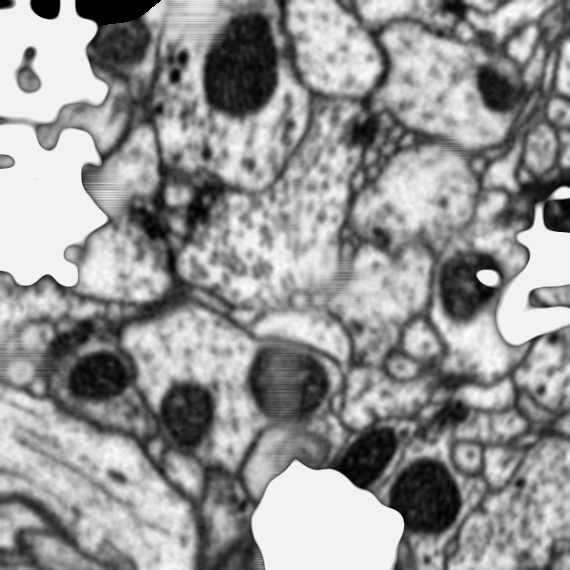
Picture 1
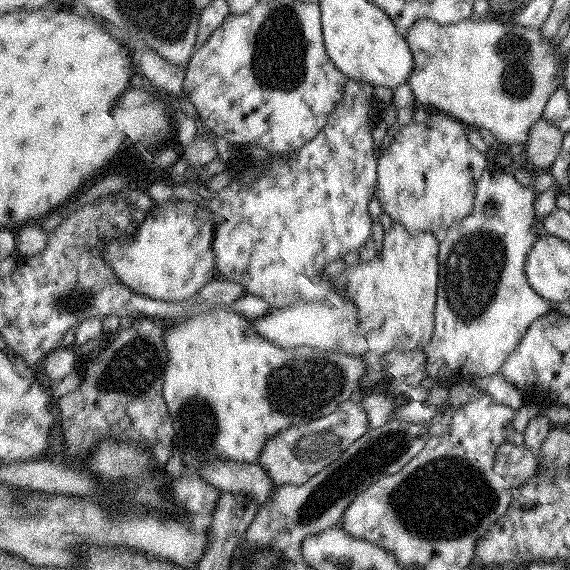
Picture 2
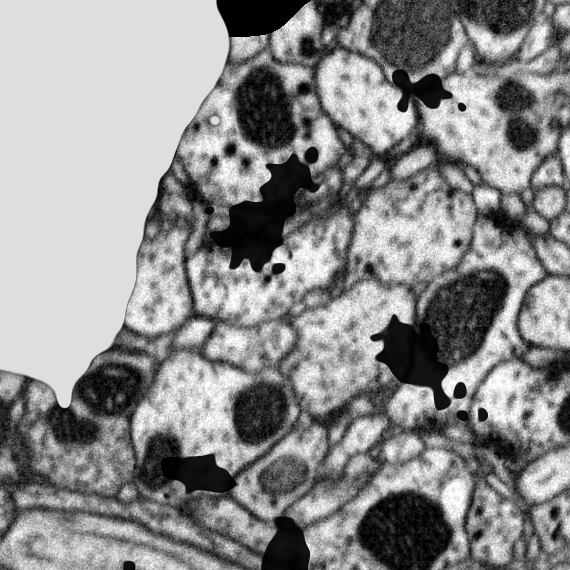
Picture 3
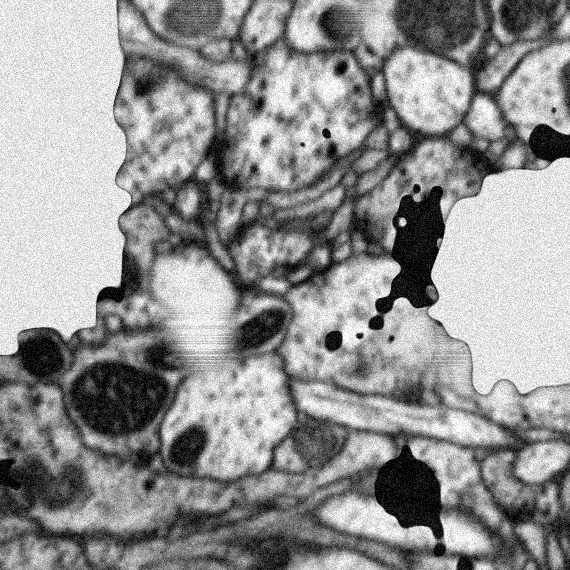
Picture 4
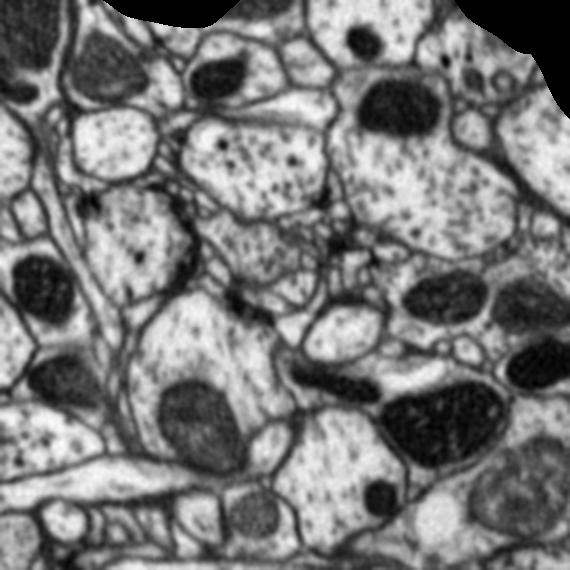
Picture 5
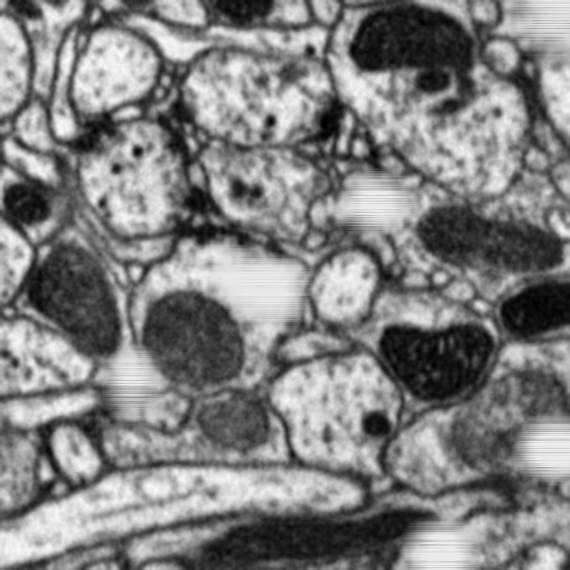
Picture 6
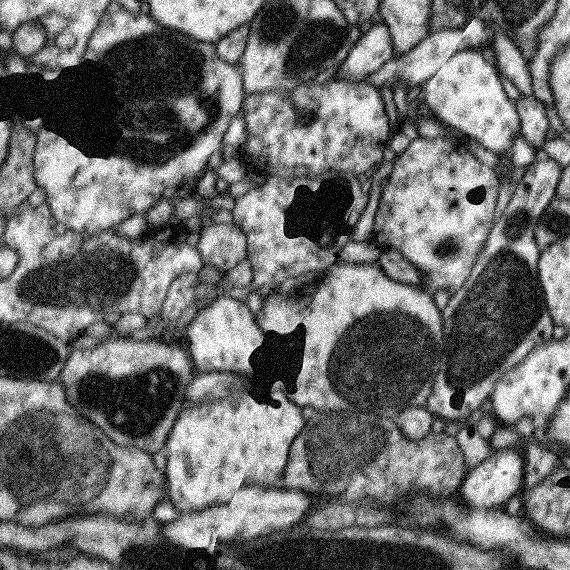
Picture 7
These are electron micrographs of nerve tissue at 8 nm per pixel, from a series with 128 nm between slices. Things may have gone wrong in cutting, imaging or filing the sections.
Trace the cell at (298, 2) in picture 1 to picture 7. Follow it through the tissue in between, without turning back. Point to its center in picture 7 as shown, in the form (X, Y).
(466, 93)

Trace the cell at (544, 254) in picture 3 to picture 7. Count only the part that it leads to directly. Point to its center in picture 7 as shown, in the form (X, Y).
(534, 118)

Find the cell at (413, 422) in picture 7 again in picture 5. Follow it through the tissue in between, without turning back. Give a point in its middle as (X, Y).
(198, 515)

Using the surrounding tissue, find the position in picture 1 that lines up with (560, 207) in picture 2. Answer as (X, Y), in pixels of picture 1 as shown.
(568, 219)

